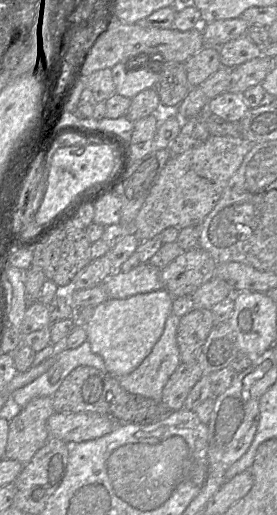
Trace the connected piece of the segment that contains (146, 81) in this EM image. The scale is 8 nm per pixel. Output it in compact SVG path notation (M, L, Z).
M120 62L112 68L116 93L132 99L140 92L156 87L159 73L151 70L151 63L144 69L131 71L127 69L128 62Z

